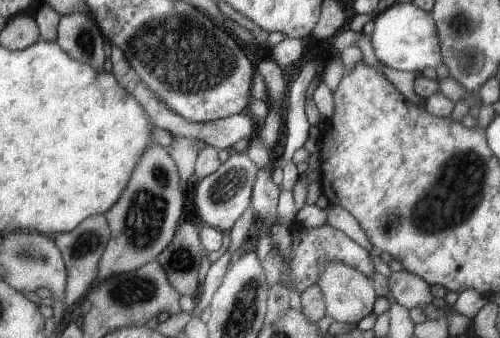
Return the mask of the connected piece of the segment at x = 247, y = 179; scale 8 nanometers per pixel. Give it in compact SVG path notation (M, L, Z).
M232 151L227 162L220 164L218 170L203 178L195 186L195 194L193 194L194 216L201 224L213 226L225 234L225 230L229 230L235 224L235 220L241 216L241 212L249 206L249 200L252 200L251 186L253 186L253 182L256 182L255 176L258 176L257 166L245 154L245 151L243 154Z

